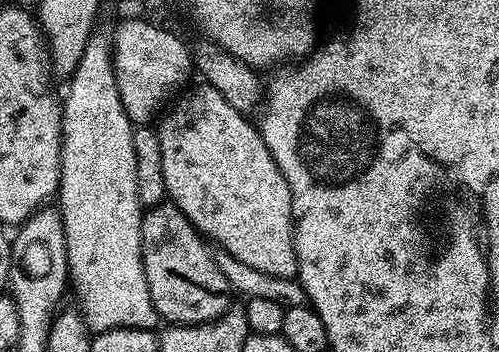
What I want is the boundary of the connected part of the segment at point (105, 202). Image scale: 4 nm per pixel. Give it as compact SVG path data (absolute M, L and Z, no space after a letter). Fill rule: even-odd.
M95 32L90 35L88 44L84 48L84 56L80 56L80 64L74 69L74 73L70 75L68 79L68 85L70 87L66 90L66 98L61 99L62 103L62 151L60 152L60 180L58 181L58 192L56 195L56 209L59 214L62 215L62 227L64 228L64 236L66 237L66 269L68 271L69 281L72 283L72 290L74 286L74 294L78 297L78 303L76 303L77 309L80 311L83 320L86 321L86 329L91 332L101 332L103 330L115 330L116 328L140 328L141 330L154 330L159 325L160 319L156 308L152 304L152 296L148 292L148 280L146 279L146 273L144 272L144 264L142 263L142 216L144 213L144 207L140 196L138 195L138 189L136 188L136 152L132 148L132 136L134 135L135 127L132 125L128 115L125 114L124 104L121 103L120 94L117 91L116 78L114 76L114 51L112 49L112 38L109 33L101 34L101 32Z

